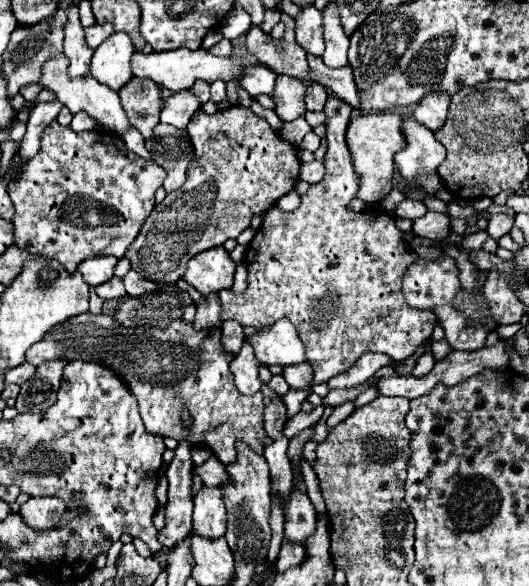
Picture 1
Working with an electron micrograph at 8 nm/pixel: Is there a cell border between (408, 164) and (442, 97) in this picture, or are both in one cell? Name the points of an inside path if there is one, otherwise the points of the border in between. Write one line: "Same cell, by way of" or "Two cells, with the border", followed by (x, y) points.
Two cells, with the border (413, 116), (418, 123), (435, 132)

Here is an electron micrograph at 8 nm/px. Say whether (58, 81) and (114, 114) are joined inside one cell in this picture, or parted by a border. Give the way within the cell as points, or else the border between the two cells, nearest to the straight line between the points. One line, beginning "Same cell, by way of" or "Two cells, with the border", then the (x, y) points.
Same cell, by way of (92, 94)

